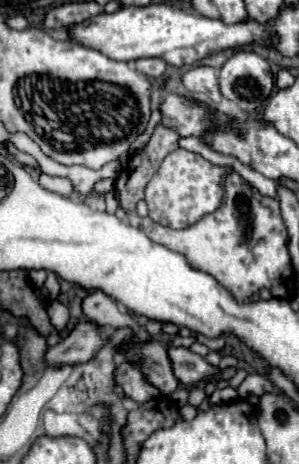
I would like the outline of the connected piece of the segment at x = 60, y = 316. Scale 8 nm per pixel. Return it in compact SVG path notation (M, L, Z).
M52 301L52 303L48 305L48 315L50 315L50 319L52 319L52 325L54 325L58 331L62 331L62 329L66 327L66 323L68 323L68 309L66 309L60 301Z

